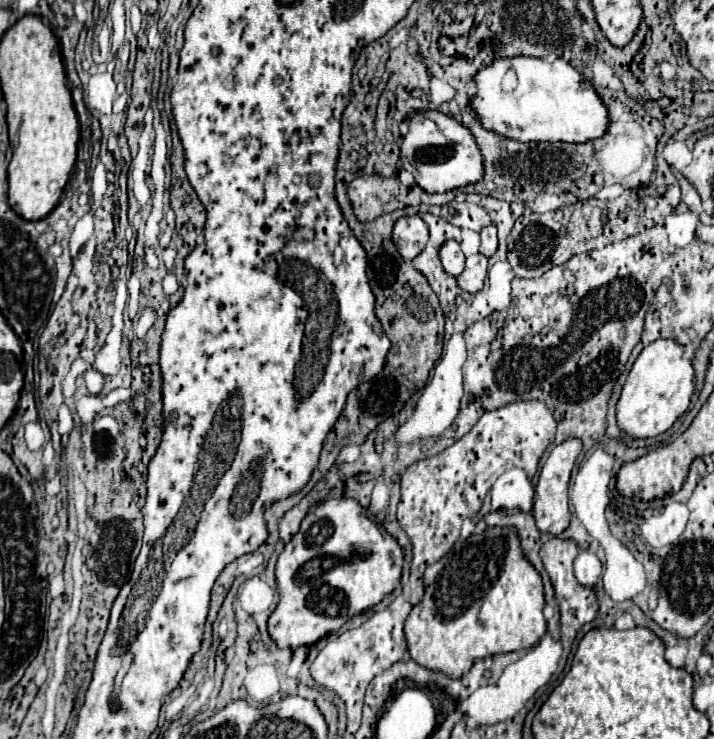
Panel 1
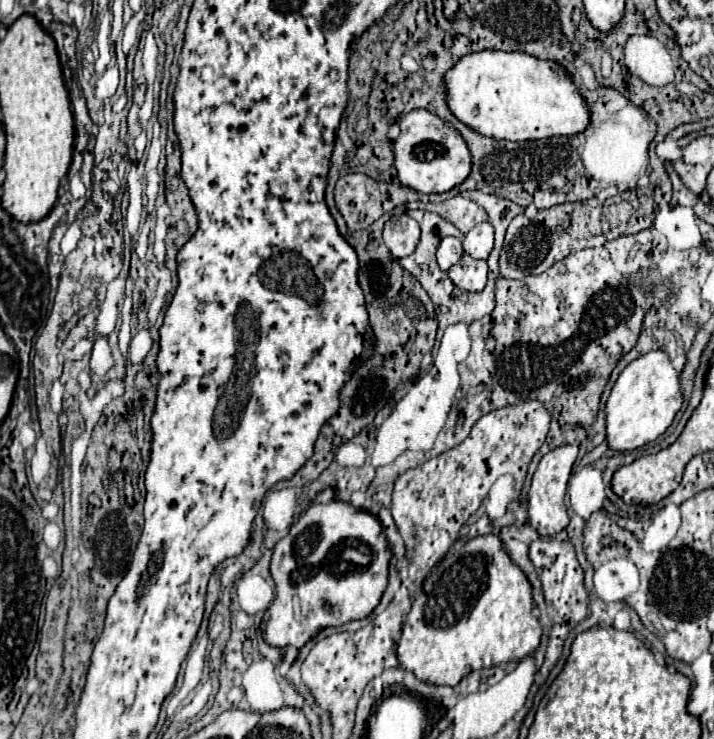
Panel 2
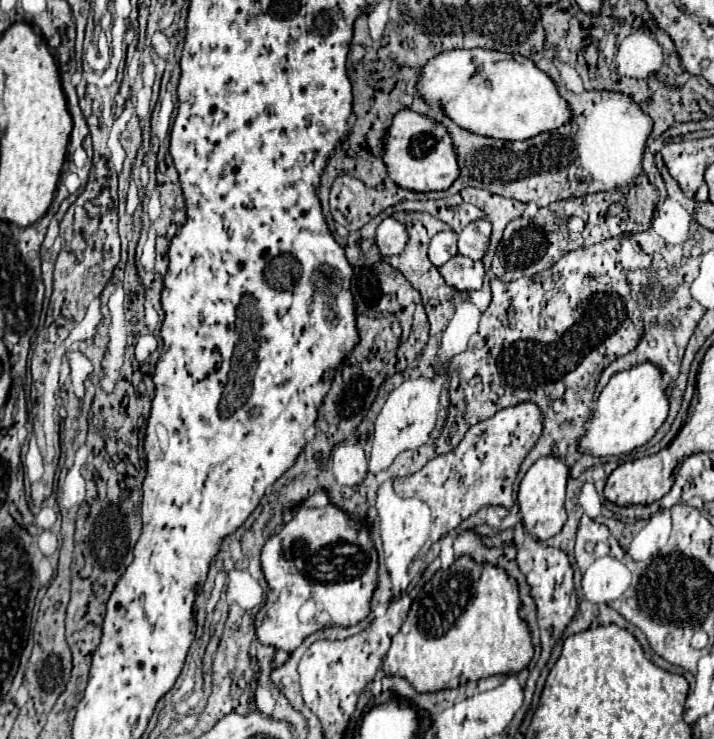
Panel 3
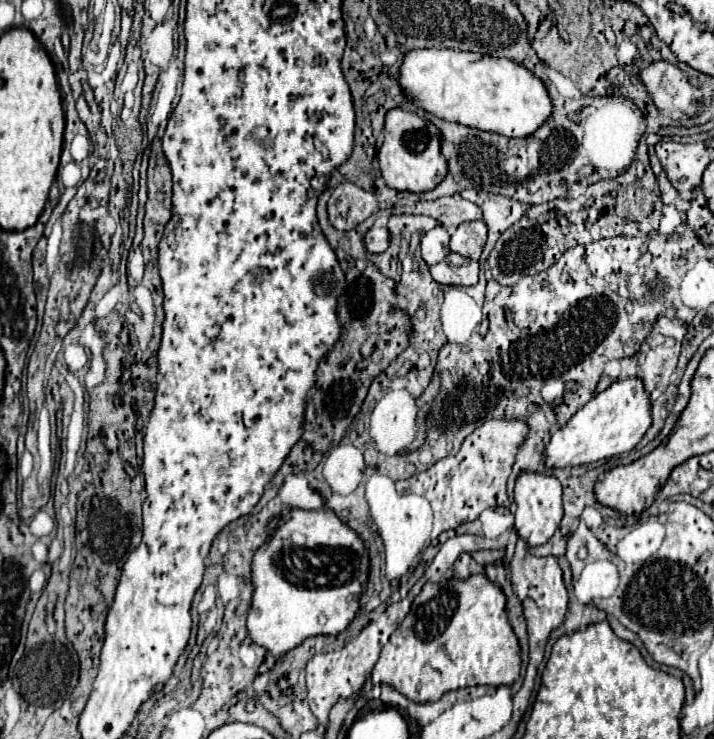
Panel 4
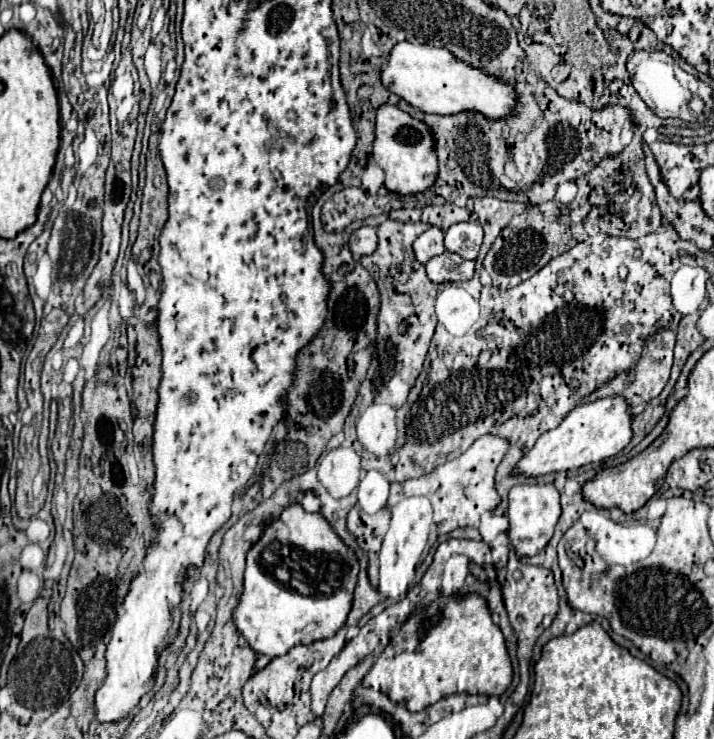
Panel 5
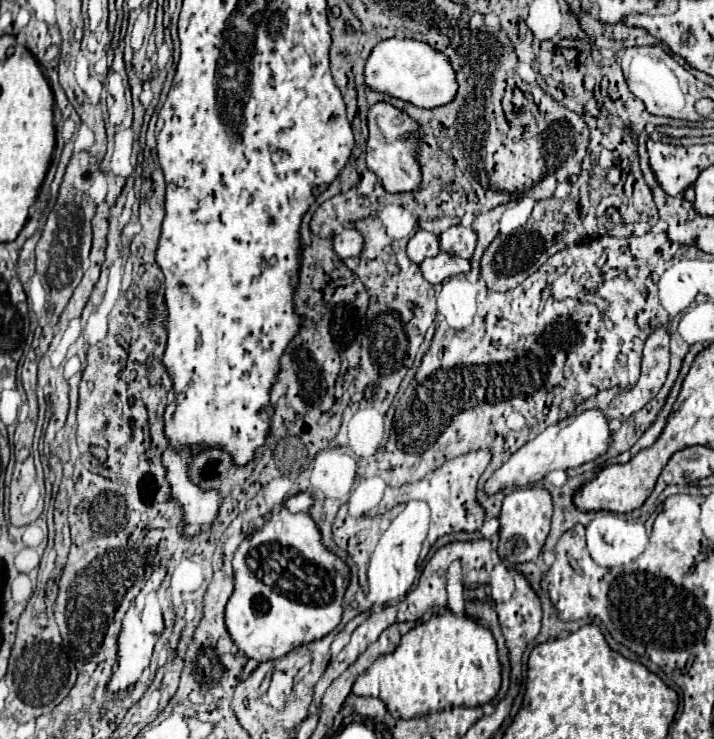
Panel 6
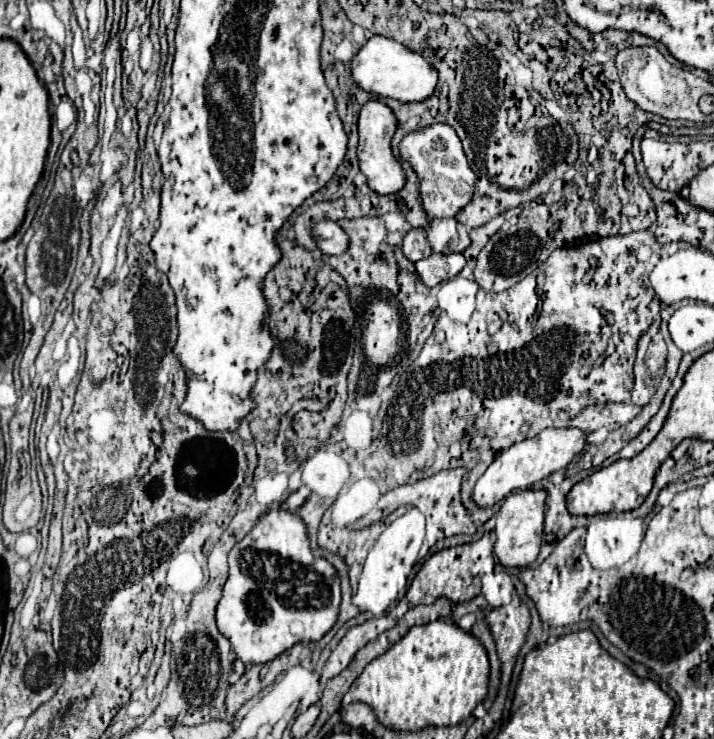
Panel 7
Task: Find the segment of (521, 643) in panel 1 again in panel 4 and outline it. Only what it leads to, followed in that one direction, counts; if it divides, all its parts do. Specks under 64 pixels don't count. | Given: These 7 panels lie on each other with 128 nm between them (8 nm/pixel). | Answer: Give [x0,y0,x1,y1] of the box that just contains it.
[370,576,520,704]

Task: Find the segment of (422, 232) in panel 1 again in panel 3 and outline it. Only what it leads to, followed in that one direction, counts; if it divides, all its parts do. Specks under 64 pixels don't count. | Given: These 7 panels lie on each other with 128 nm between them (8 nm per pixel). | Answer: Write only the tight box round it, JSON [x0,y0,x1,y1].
[376,218,408,256]

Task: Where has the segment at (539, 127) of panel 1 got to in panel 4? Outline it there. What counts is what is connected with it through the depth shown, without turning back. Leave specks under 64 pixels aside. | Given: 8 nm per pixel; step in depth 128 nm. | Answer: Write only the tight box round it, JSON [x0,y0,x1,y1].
[398,48,552,138]

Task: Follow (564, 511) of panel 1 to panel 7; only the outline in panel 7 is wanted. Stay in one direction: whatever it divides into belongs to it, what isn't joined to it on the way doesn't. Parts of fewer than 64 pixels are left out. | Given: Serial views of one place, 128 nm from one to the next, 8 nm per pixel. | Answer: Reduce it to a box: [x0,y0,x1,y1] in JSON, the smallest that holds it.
[494,490,544,568]

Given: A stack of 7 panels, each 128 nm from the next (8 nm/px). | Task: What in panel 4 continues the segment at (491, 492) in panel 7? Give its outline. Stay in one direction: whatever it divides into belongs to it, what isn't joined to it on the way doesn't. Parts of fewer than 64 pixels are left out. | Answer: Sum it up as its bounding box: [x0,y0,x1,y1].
[544,378,652,468]

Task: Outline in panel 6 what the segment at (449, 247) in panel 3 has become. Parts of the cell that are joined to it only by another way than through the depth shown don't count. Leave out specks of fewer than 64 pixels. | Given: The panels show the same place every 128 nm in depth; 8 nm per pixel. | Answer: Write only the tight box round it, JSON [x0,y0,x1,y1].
[408,228,440,264]

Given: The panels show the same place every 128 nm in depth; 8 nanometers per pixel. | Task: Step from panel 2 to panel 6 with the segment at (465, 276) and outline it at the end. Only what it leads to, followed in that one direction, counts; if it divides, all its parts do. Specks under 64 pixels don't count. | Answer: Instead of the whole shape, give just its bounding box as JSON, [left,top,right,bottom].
[420,252,470,284]

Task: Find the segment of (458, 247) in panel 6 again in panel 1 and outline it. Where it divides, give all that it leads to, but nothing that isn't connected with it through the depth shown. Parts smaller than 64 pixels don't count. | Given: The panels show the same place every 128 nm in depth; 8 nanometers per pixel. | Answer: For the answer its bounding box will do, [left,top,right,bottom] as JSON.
[480,224,498,258]

